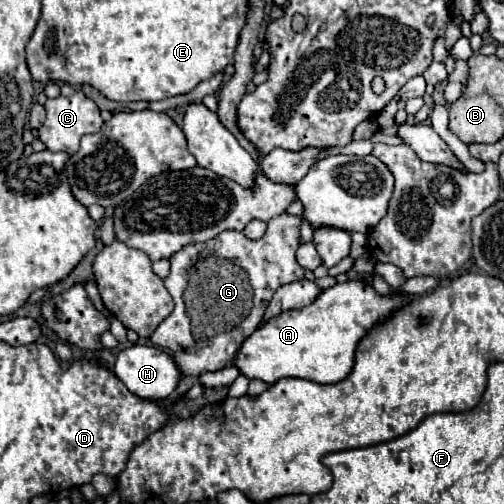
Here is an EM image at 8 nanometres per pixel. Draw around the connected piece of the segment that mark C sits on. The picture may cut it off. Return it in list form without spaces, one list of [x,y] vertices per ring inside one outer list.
[[[78,90],[70,98],[58,96],[54,100],[46,100],[44,108],[46,108],[46,122],[38,130],[38,138],[52,152],[66,152],[66,154],[76,152],[76,148],[80,144],[80,138],[86,136],[86,134],[96,134],[104,124],[102,116],[100,116],[100,108],[94,104],[94,100],[84,96],[82,90]]]

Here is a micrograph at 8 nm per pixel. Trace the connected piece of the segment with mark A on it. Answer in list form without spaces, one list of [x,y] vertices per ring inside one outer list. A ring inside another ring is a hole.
[[[342,282],[326,288],[310,306],[286,310],[258,326],[236,352],[234,366],[248,380],[262,380],[268,386],[280,378],[306,378],[318,384],[344,380],[354,366],[354,350],[360,338],[376,322],[388,318],[406,302],[402,294],[378,296],[364,282]]]

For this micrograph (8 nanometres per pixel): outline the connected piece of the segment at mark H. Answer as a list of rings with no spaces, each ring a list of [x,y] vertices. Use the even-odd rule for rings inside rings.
[[[134,344],[118,354],[114,374],[126,384],[126,388],[134,396],[144,400],[162,400],[170,396],[176,384],[180,382],[180,372],[176,372],[176,364],[172,364],[172,358],[164,350],[154,346],[140,346],[140,344]]]

